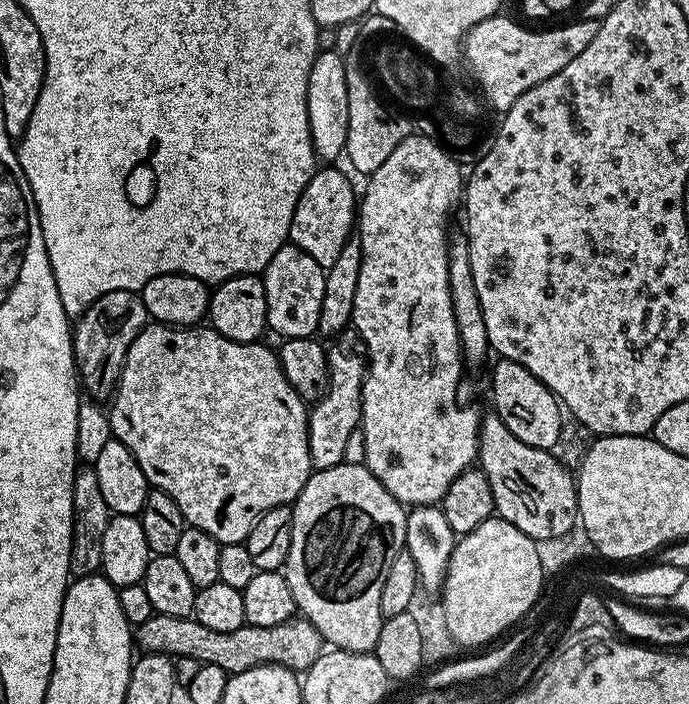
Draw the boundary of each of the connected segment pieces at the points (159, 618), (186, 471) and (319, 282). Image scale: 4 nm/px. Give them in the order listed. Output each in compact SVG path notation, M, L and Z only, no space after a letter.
M153 614L146 622L135 625L134 640L141 653L161 652L164 656L173 658L198 658L201 664L222 666L222 670L230 674L245 672L263 664L277 664L289 668L291 672L303 674L322 651L318 630L303 618L280 622L278 626L254 626L245 622L238 630L223 632L202 626L202 622L192 616Z
M149 322L138 334L138 338L134 338L126 354L120 371L120 380L110 397L111 404L112 408L109 407L107 413L113 437L121 440L131 450L138 466L142 466L142 474L146 474L149 485L152 488L161 488L166 494L170 494L170 498L174 498L174 502L178 502L178 510L182 510L185 525L206 530L206 534L210 534L210 538L217 540L221 546L245 543L250 530L254 530L258 518L262 518L262 514L270 510L283 508L295 502L314 471L308 441L309 405L296 393L294 386L286 382L286 374L280 365L279 355L273 349L271 352L264 342L254 344L234 342L218 334L211 326L174 328L171 324Z
M289 242L276 251L262 273L266 290L266 318L271 331L276 331L284 340L317 335L322 314L322 294L326 294L325 271L297 244Z

